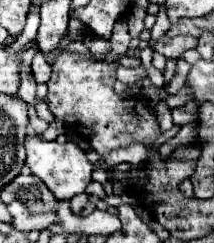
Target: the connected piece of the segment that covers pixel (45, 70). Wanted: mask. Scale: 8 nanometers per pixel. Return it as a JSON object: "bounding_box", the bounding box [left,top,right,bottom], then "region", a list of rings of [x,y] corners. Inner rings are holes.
{"bounding_box":[31,51,51,83],"region":[[[41,51],[35,55],[33,65],[31,65],[31,71],[33,71],[33,77],[35,77],[37,83],[45,83],[45,81],[49,79],[49,75],[51,75],[51,65],[45,61],[45,57],[43,57]]]}

